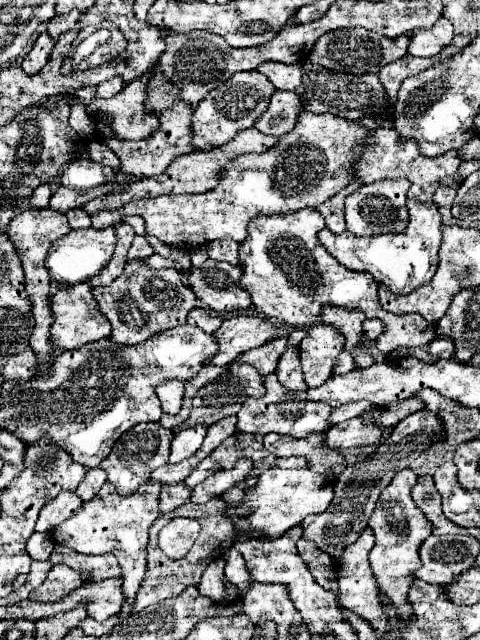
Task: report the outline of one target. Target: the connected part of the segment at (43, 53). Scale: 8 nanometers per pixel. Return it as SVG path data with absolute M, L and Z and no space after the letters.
M40 33L40 37L36 39L32 51L24 57L22 61L22 69L26 75L36 75L42 71L42 67L48 63L48 57L52 55L52 47L54 41L50 39L48 33Z

